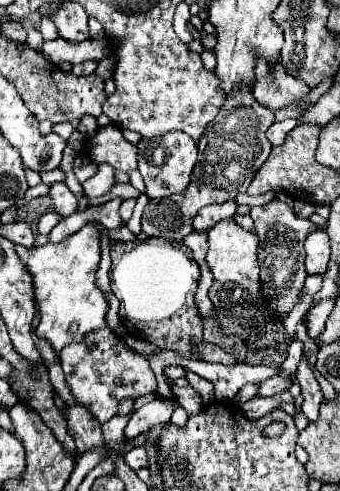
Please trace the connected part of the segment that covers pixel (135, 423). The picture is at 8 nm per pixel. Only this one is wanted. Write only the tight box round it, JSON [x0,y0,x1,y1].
[124,400,172,440]

